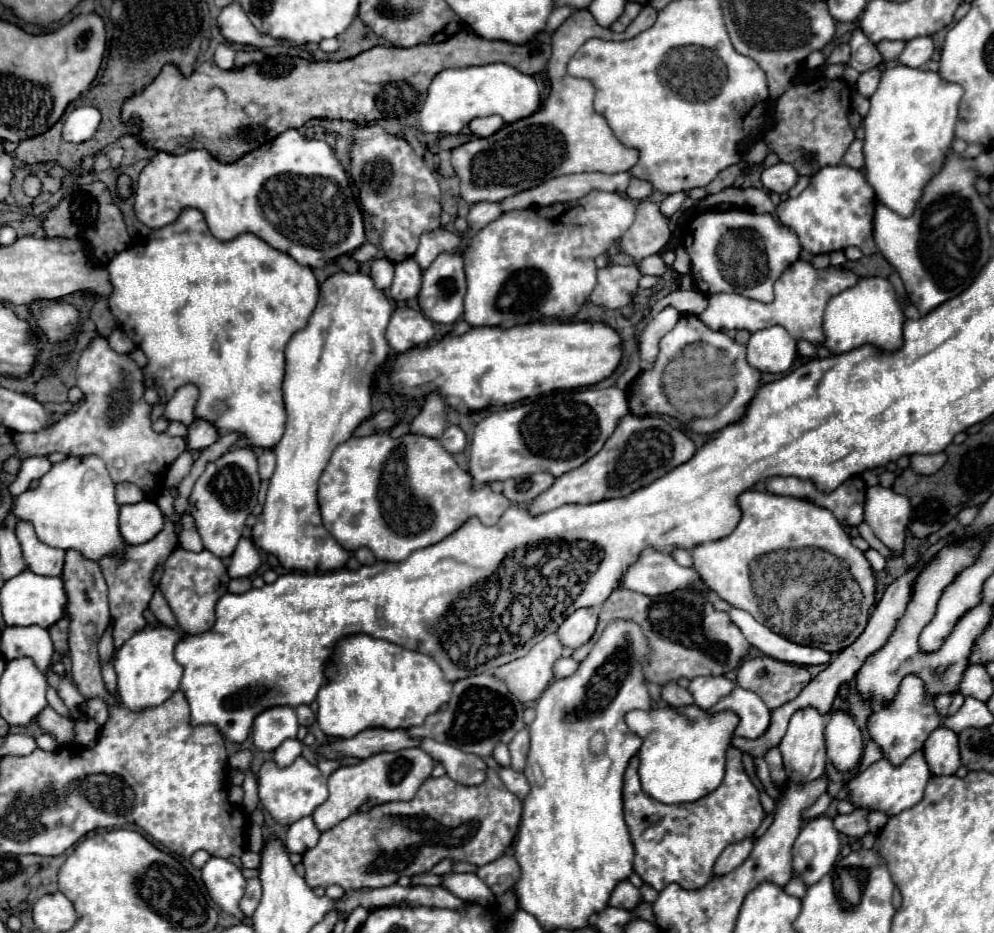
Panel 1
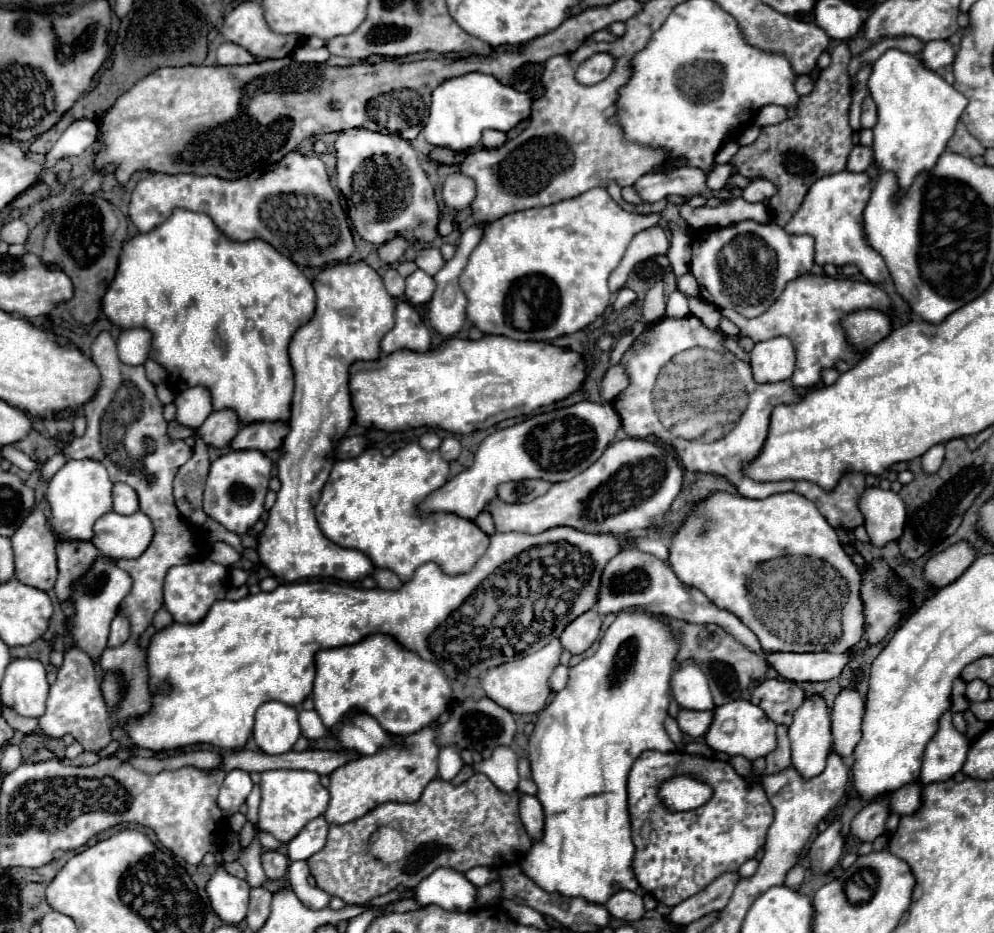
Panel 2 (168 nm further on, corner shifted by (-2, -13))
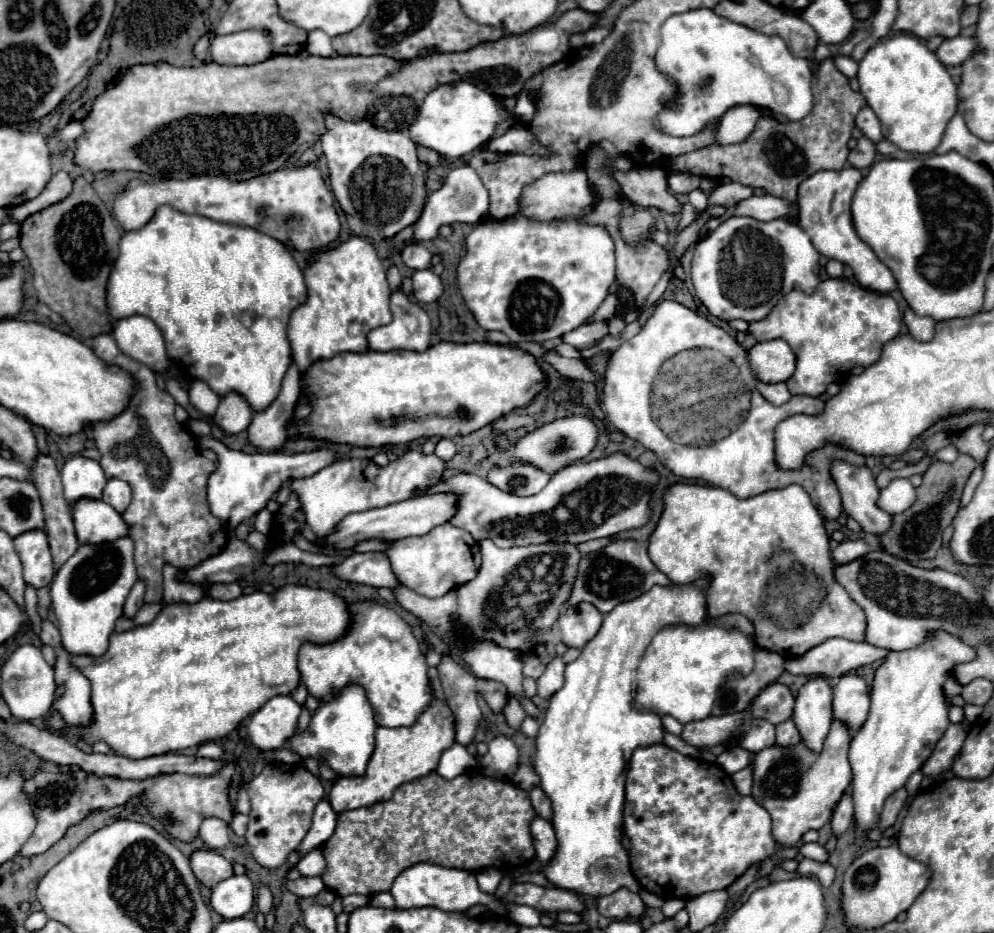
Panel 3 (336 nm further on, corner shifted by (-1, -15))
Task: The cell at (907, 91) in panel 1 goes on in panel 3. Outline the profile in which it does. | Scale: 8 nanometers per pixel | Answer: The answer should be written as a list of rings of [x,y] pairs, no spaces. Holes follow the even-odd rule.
[[[912,34],[880,38],[860,60],[856,78],[868,106],[882,122],[886,140],[908,152],[928,154],[936,150],[946,124],[956,114],[958,96],[944,64],[924,40]]]

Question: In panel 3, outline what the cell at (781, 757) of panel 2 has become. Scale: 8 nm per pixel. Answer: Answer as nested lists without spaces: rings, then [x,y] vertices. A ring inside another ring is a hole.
[[[784,720],[776,726],[776,744],[778,746],[794,746],[800,742],[800,732],[794,724],[794,720]]]

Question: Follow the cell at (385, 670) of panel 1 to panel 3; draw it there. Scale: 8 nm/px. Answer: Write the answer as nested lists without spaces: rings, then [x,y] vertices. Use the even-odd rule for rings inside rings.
[[[376,600],[348,604],[350,626],[344,636],[328,644],[304,642],[300,646],[300,676],[308,692],[318,700],[330,700],[348,682],[362,684],[380,726],[410,726],[430,704],[426,656],[412,634],[412,628],[392,610]]]

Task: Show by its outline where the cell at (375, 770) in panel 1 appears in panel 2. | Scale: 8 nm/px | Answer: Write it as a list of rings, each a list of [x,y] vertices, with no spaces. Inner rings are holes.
[[[427,726],[411,736],[401,736],[405,746],[389,746],[373,756],[361,756],[331,774],[329,794],[331,802],[323,814],[329,824],[347,824],[353,822],[375,806],[385,802],[417,802],[425,786],[437,778],[437,754],[439,746],[435,744],[435,728]]]

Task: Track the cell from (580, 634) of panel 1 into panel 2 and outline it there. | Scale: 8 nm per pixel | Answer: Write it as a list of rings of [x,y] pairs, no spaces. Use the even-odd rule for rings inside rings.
[[[589,610],[575,618],[559,636],[561,646],[569,650],[571,654],[583,654],[591,648],[591,644],[597,640],[601,630],[601,616],[595,610]]]

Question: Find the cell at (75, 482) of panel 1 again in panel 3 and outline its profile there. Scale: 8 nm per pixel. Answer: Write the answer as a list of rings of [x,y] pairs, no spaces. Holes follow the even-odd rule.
[[[80,454],[72,456],[64,464],[60,474],[62,474],[64,496],[66,496],[66,502],[70,504],[80,498],[100,498],[108,482],[100,464]]]

